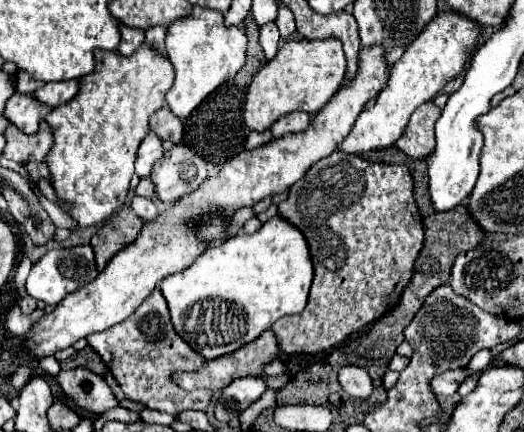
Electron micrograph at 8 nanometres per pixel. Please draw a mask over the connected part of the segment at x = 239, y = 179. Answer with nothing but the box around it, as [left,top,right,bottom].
[22,47,390,359]

